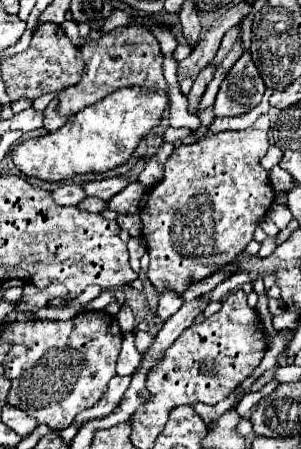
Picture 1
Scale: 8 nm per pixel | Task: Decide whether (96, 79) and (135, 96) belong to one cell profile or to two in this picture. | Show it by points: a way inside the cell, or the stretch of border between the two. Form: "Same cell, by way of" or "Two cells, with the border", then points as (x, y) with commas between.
Two cells, with the border (77, 114), (85, 107), (97, 104), (103, 97), (110, 95), (113, 91), (117, 91), (117, 89), (139, 86), (150, 92), (166, 90)

